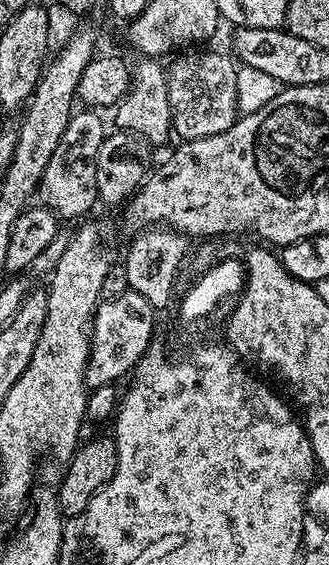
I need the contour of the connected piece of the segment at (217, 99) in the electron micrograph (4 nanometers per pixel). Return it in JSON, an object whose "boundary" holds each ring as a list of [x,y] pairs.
{"boundary":[[[215,51],[197,52],[178,54],[166,68],[172,132],[184,142],[217,136],[239,117],[238,66],[234,58]]]}

